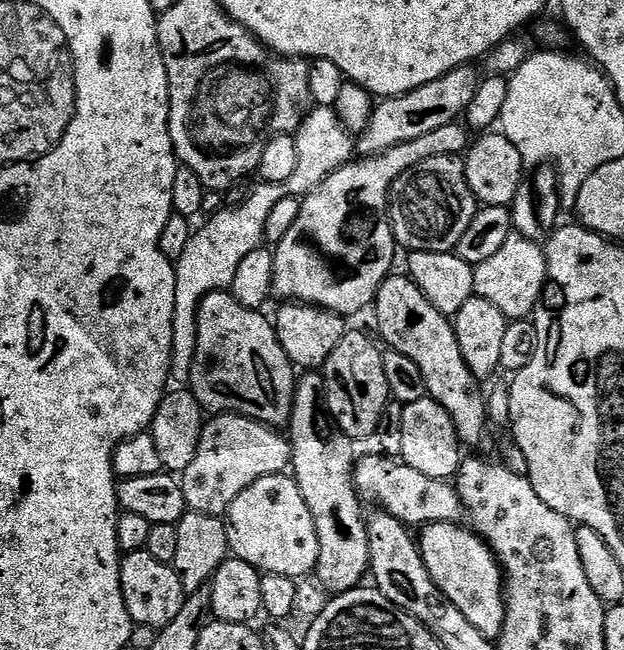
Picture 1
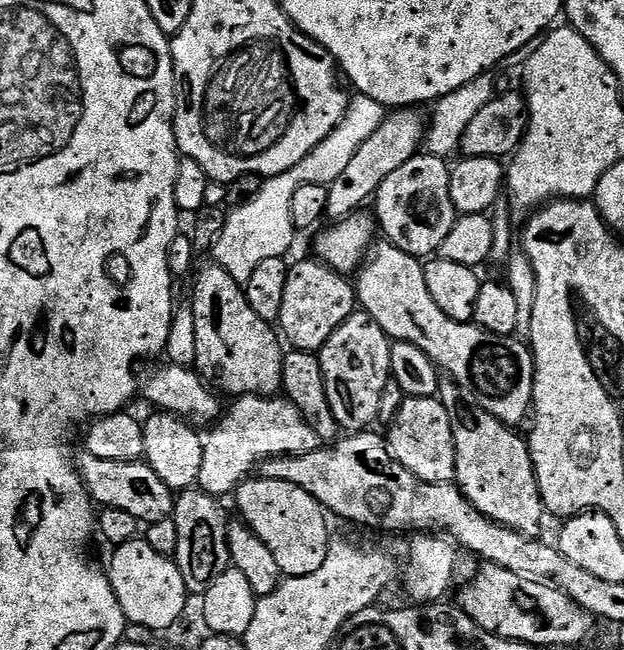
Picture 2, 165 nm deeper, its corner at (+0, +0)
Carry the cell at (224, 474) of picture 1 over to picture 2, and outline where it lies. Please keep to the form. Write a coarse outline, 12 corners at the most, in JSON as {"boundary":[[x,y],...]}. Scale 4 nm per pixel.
{"boundary":[[238,396],[203,437],[199,491],[321,447],[286,398]]}

